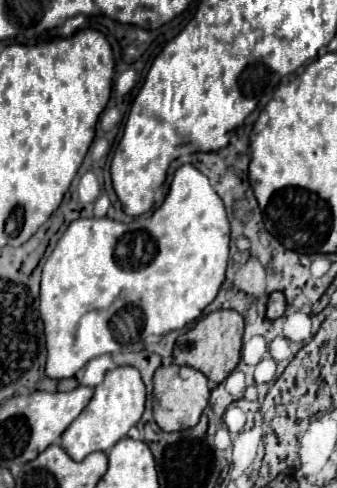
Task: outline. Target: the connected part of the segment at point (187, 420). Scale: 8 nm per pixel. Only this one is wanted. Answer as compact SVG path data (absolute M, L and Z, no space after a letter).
M176 363L168 367L158 367L154 373L154 421L162 431L184 431L198 423L204 407L208 405L210 397L210 383L208 379L192 369L192 367L178 367Z

